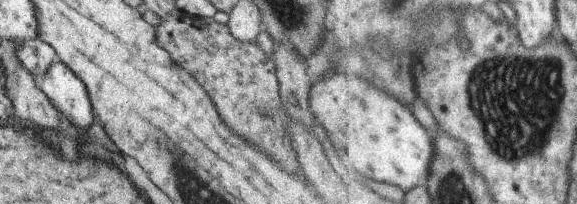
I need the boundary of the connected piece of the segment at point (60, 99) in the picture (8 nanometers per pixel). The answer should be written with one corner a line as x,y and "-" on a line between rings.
60,60
51,63
40,78
38,87
55,105
57,112
66,116
74,129
88,129
92,109
82,81
76,79

